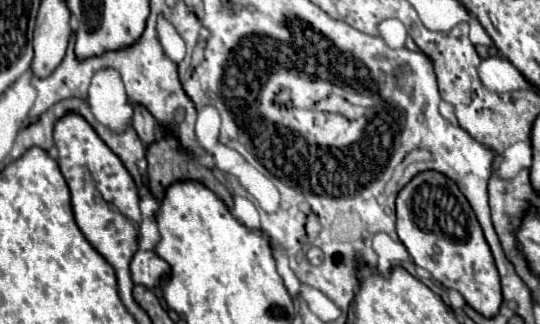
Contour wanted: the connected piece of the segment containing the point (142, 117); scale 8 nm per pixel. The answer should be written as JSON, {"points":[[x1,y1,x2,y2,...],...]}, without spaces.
{"points":[[144,107,134,109,134,129,146,147,156,141,156,121]]}

